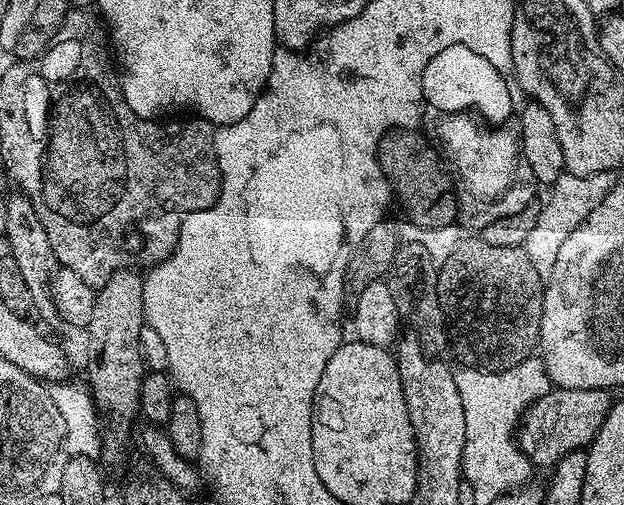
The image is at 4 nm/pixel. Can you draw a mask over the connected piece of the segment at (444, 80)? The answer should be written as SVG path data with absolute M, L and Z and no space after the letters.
M448 46L427 63L421 78L424 104L435 111L459 115L461 111L475 109L490 126L504 126L515 108L503 77L489 64L463 47Z

